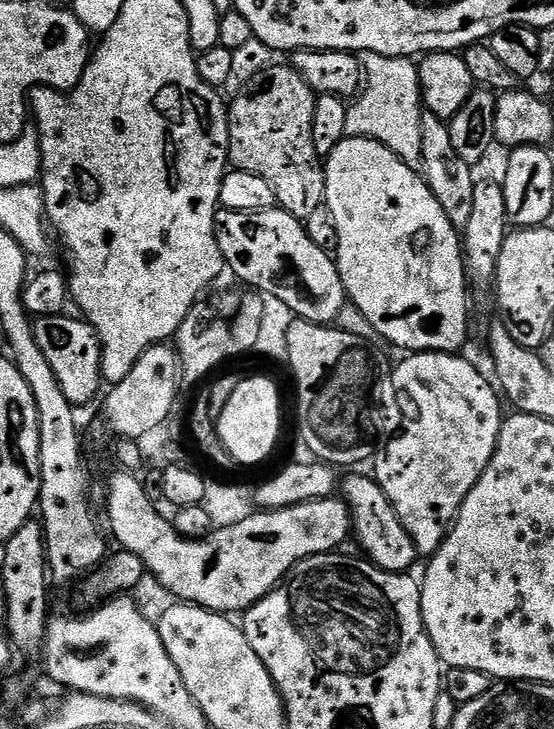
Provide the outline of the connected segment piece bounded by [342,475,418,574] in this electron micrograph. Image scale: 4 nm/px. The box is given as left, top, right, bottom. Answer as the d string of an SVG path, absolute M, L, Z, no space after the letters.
M371 475L348 476L342 480L342 499L352 513L352 532L354 540L360 543L360 548L365 557L378 568L385 572L407 573L408 568L415 560L418 553L410 534L402 526L398 514L392 509L392 503L386 498L386 494L380 489Z

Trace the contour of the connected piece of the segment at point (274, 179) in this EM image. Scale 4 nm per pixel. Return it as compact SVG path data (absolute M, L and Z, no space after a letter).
M287 63L276 64L268 68L236 101L231 101L228 110L230 126L230 142L228 143L228 162L237 172L258 174L258 178L266 178L270 182L270 190L274 190L276 203L294 219L308 222L316 211L325 207L324 199L324 164L322 157L314 146L314 108L317 93L295 68Z

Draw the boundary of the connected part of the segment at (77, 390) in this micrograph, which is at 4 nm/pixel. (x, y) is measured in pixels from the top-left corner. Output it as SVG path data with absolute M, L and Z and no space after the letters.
M68 315L39 317L35 321L36 341L42 346L42 354L46 354L46 362L50 362L50 370L54 370L54 378L58 378L58 386L62 386L62 394L66 394L73 406L81 406L90 403L100 392L102 346L92 324Z

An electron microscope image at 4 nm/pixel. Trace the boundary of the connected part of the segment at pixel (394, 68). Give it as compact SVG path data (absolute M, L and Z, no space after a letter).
M373 52L362 56L362 87L349 107L346 118L346 137L361 136L386 146L406 166L419 169L422 162L422 107L420 70L411 59L402 56L383 56Z

